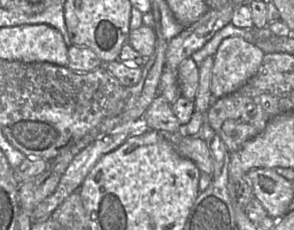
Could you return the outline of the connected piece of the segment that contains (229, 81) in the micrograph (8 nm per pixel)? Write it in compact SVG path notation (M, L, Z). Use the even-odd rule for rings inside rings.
M240 36L225 38L214 54L210 90L213 99L240 89L260 67L264 52Z

